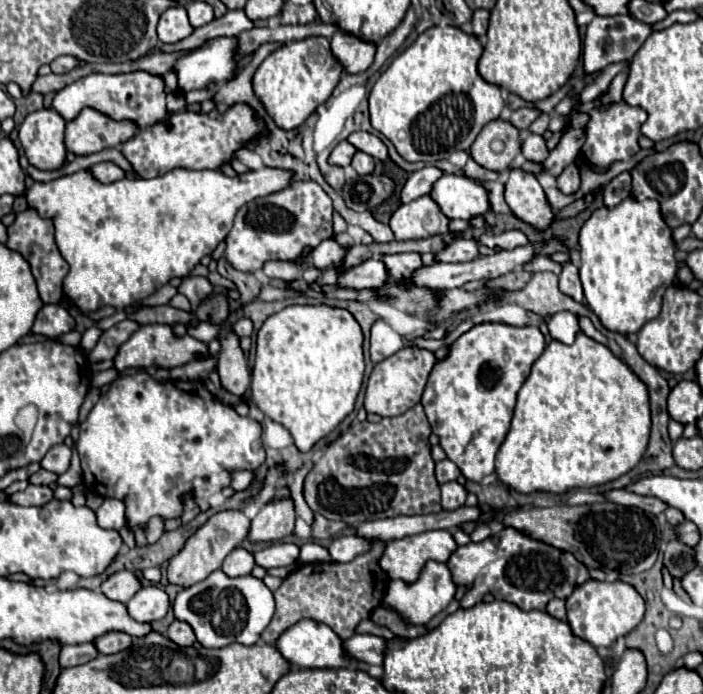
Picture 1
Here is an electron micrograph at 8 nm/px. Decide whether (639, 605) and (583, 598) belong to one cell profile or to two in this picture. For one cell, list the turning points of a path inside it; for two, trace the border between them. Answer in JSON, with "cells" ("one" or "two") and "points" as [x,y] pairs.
{"cells":"one","points":[[602,596],[586,604]]}

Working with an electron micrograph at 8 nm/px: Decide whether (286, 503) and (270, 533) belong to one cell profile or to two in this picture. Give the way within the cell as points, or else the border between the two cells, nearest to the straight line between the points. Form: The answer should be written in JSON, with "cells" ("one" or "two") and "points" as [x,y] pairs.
{"cells":"one","points":[[275,518]]}

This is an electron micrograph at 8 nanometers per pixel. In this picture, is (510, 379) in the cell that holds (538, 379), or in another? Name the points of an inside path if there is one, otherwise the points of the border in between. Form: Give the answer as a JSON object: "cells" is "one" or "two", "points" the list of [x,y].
{"cells":"two","points":[[495,457],[499,446],[501,446],[509,431],[519,390],[529,377],[533,364],[545,351],[546,345]]}

